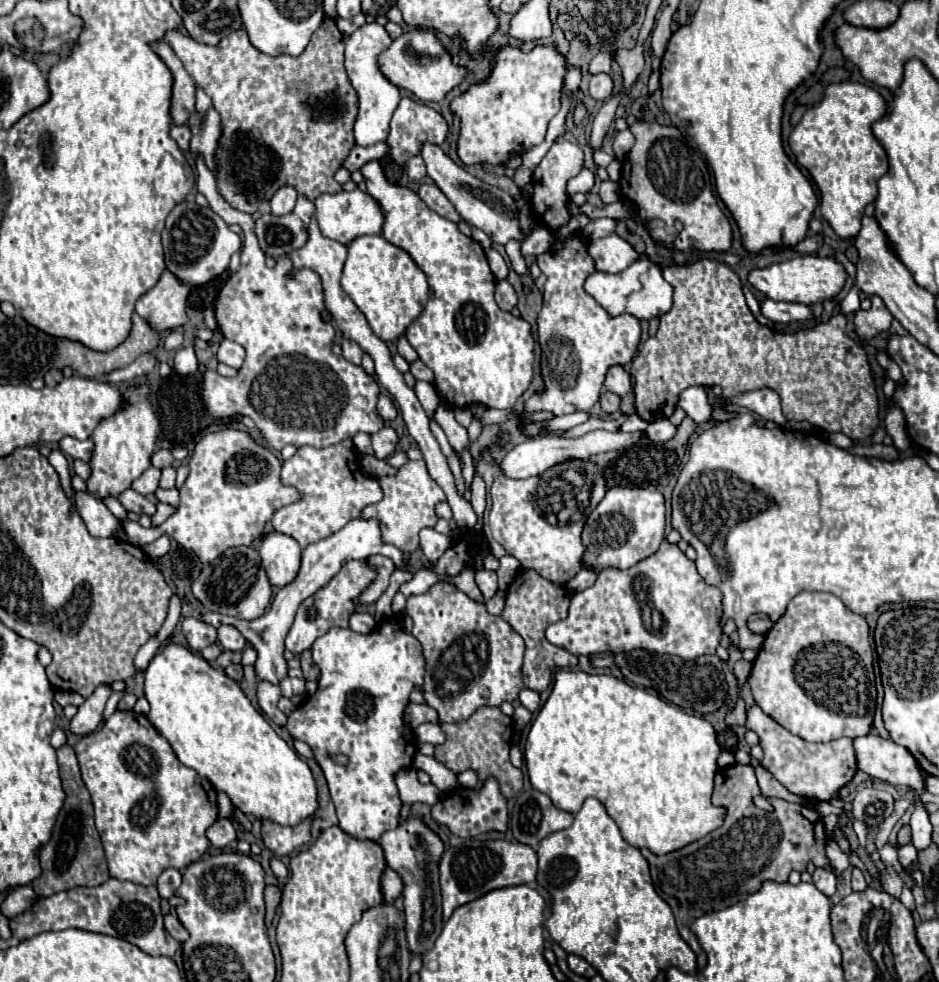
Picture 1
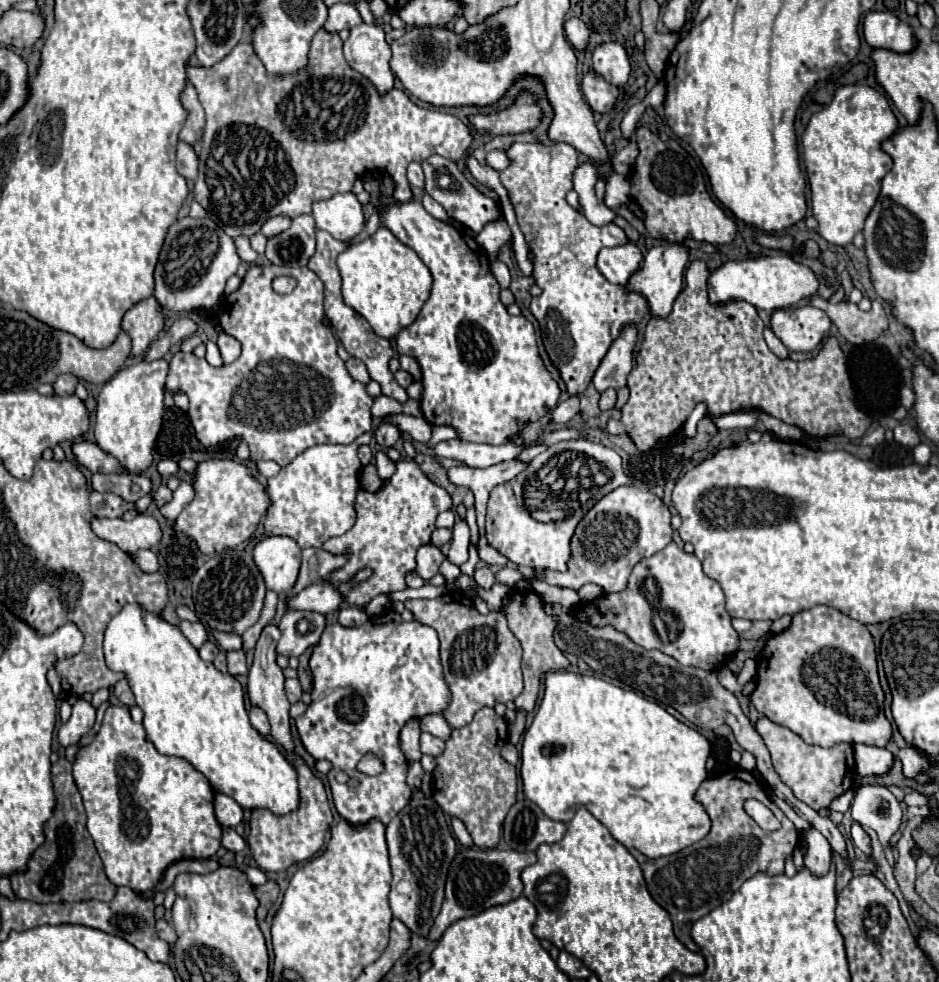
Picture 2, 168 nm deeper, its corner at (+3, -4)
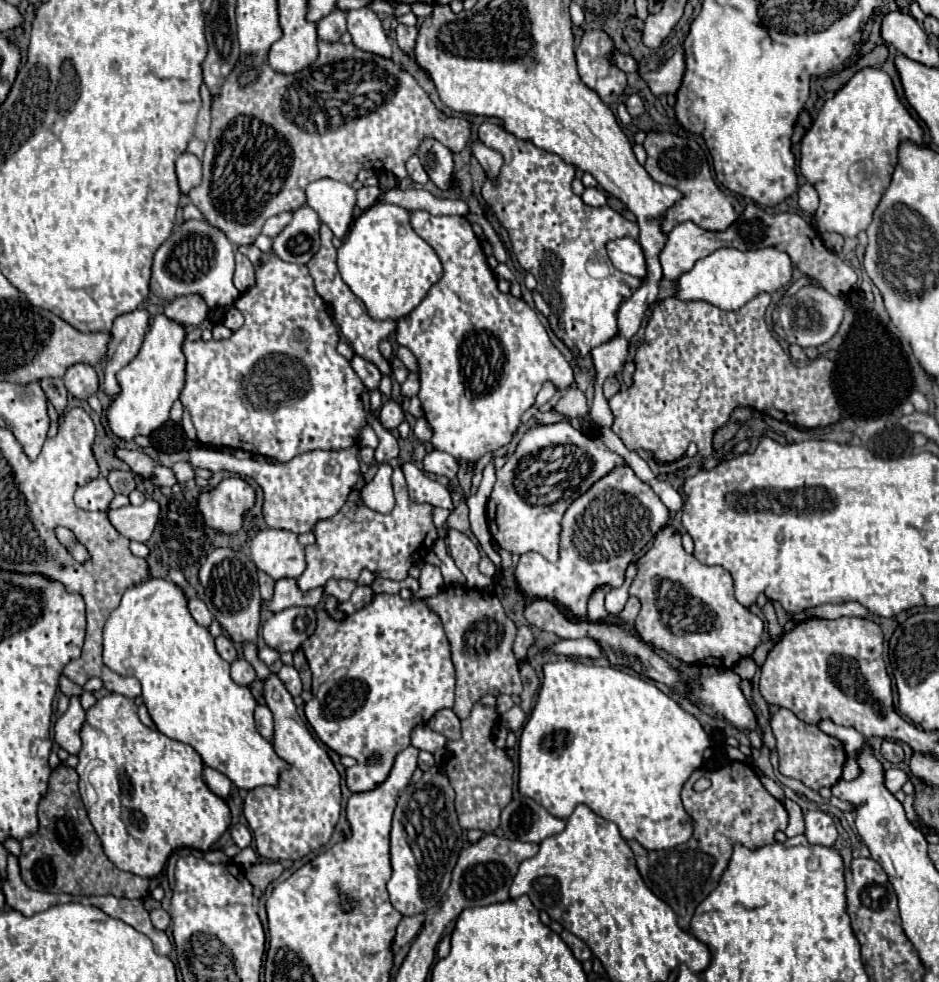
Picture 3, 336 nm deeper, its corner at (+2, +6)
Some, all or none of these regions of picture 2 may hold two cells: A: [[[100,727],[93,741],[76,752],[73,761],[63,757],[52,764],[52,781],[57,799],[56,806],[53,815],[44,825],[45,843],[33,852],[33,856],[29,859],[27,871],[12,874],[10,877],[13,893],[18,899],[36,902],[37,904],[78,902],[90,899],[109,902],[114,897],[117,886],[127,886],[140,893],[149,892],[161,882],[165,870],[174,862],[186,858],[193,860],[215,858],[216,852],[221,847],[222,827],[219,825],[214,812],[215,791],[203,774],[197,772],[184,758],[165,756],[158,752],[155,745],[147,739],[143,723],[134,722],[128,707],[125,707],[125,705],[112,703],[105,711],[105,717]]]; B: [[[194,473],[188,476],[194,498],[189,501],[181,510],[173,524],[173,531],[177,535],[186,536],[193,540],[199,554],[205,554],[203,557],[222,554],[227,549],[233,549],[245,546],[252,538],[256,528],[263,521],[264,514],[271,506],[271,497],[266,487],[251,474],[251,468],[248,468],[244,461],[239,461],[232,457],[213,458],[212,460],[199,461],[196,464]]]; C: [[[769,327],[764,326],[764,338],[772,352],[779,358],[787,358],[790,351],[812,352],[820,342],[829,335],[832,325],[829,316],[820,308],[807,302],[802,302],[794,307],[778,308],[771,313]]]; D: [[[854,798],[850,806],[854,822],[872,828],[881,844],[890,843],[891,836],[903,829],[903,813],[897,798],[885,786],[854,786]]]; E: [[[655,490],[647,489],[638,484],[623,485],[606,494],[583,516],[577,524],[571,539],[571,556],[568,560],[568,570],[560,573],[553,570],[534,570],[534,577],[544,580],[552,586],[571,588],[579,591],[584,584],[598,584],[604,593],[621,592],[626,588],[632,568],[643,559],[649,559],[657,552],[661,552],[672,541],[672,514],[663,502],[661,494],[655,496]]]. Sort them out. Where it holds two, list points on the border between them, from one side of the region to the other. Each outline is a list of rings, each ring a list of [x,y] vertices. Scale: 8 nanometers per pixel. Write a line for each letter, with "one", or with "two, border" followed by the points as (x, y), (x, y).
A: two, border (72, 761), (71, 775), (81, 796), (85, 827), (103, 864), (105, 875), (116, 886)
B: one
C: two, border (769, 326), (772, 333), (790, 350)
D: one
E: one

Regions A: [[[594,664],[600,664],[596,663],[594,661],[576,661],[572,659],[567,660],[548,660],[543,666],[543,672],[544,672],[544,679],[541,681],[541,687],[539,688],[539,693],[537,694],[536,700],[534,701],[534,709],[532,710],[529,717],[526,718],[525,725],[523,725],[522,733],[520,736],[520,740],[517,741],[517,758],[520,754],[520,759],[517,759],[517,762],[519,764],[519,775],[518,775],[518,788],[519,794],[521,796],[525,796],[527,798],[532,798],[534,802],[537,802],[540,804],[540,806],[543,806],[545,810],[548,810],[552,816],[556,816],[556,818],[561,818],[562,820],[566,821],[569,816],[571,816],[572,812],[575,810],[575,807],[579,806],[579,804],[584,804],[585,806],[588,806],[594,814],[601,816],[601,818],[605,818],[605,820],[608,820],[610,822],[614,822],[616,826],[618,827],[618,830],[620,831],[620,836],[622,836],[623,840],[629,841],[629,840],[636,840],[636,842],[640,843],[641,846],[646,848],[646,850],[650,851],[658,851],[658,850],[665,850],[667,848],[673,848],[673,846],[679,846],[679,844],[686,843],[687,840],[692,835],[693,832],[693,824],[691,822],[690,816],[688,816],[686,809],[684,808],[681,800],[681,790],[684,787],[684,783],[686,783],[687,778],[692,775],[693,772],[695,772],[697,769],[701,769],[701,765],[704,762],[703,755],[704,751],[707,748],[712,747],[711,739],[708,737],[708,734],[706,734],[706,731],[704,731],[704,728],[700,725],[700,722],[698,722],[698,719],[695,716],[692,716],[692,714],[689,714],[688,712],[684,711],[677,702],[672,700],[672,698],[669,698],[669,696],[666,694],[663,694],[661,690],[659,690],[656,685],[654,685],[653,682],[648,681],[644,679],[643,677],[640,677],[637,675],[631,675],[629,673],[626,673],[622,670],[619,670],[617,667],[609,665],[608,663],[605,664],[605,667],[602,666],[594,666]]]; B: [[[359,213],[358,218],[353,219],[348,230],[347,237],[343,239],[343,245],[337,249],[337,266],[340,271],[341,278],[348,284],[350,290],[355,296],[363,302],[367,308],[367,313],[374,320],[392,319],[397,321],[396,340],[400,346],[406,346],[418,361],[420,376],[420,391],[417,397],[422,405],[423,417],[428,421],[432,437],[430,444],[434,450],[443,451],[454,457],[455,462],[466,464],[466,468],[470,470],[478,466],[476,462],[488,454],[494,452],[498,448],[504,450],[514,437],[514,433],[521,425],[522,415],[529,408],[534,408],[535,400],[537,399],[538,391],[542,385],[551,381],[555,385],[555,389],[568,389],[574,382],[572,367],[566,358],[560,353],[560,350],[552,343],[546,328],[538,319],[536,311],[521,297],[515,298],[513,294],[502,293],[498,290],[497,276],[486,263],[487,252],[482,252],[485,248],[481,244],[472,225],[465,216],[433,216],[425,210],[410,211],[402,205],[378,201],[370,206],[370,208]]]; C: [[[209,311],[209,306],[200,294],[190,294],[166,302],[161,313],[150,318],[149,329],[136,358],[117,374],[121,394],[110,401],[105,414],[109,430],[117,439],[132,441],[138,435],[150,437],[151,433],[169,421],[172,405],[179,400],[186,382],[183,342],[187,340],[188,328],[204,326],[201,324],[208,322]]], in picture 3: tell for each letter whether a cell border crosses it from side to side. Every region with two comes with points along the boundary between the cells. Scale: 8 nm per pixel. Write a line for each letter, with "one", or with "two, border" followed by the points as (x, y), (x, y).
A: one
B: two, border (411, 211), (411, 226), (436, 252), (441, 261), (443, 274), (421, 300), (397, 321)
C: two, border (161, 312), (170, 318), (174, 318), (187, 328)

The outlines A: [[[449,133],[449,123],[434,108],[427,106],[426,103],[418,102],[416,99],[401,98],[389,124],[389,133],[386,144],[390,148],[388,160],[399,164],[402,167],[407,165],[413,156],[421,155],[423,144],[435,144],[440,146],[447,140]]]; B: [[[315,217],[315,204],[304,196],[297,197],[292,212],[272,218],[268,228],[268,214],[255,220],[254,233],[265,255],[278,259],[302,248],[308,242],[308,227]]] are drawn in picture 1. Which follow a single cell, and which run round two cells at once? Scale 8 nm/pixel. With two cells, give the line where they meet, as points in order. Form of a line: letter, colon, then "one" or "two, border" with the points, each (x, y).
A: one
B: one

